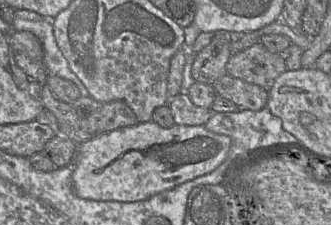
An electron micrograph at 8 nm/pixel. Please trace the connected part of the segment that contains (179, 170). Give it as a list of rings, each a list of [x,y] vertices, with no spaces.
[[[152,120],[139,122],[77,145],[73,190],[78,197],[93,201],[143,201],[213,171],[226,159],[230,147],[228,135],[211,132],[204,125],[163,128]]]

